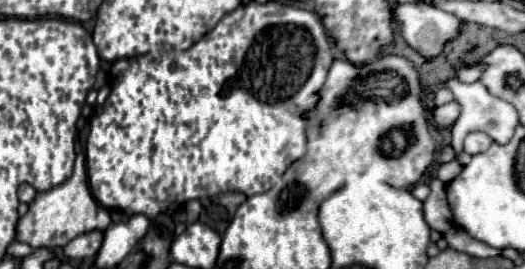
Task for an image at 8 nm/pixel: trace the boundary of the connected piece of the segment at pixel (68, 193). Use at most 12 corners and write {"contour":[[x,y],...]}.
{"contour":[[85,157],[67,183],[37,193],[17,241],[61,249],[105,231],[111,215],[93,199]]}

